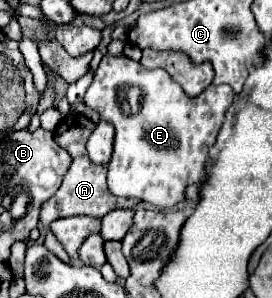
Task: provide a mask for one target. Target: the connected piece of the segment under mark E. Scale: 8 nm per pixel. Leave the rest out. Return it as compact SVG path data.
M105 54L101 58L99 68L93 74L93 82L87 88L83 102L95 112L99 112L101 120L115 126L115 150L107 174L109 190L115 196L135 196L159 208L171 208L177 202L185 200L185 188L191 184L199 184L207 178L205 164L209 148L215 144L215 138L223 126L223 118L233 100L235 94L227 84L211 84L199 96L189 98L163 68L147 70L127 56Z

